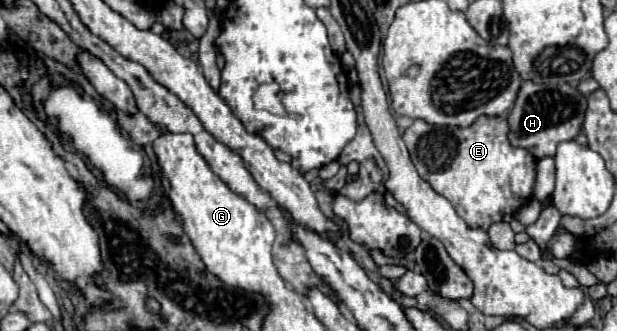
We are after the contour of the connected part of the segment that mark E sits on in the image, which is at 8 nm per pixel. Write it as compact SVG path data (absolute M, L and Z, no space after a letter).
M481 116L467 128L449 128L449 126L431 126L425 120L413 120L413 124L403 132L403 140L409 148L411 160L421 178L425 178L435 192L445 196L457 214L469 224L469 228L487 230L491 224L501 222L505 214L519 212L533 198L535 184L535 158L525 148L513 148L507 140L509 124L507 118Z

